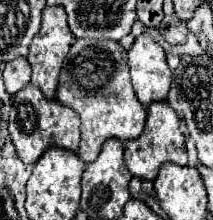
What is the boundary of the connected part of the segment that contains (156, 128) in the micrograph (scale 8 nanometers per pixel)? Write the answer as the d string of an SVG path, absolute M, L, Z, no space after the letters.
M151 103L147 107L147 123L143 133L137 139L131 139L125 143L125 163L131 175L141 179L155 179L159 167L165 161L173 161L177 165L187 165L187 151L185 151L185 137L179 131L179 117L175 109L165 103Z

